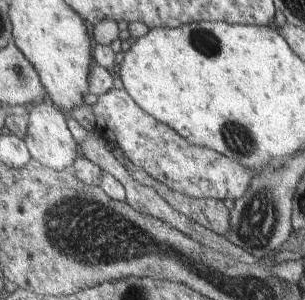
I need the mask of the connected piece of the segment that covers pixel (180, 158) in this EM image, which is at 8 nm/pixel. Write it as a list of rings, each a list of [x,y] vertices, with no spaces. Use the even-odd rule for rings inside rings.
[[[114,88],[99,96],[92,111],[98,119],[95,126],[98,134],[101,131],[106,141],[125,151],[139,168],[145,169],[152,177],[191,198],[235,201],[247,192],[258,172],[279,168],[286,163],[286,160],[280,160],[272,162],[268,168],[249,168],[217,151],[190,145],[185,137],[142,109],[126,89]]]

